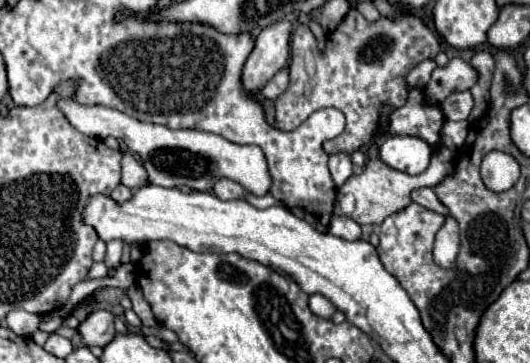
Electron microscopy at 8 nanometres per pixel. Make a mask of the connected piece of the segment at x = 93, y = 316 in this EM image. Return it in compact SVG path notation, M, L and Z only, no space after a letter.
M92 311L86 321L80 323L78 333L86 347L106 347L114 335L114 317L110 311Z

